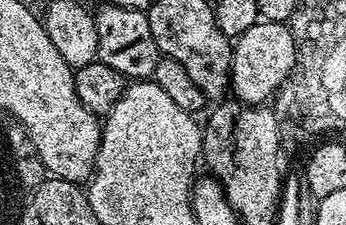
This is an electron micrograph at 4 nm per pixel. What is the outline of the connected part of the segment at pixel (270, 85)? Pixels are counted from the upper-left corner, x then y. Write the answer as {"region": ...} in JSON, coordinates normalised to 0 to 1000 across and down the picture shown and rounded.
{"region":[[[760,84],[743,93],[734,120],[723,120],[723,138],[679,169],[671,204],[668,427],[679,444],[702,449],[708,467],[746,471],[795,436],[801,400],[855,298],[858,222],[855,173],[824,98]]]}

